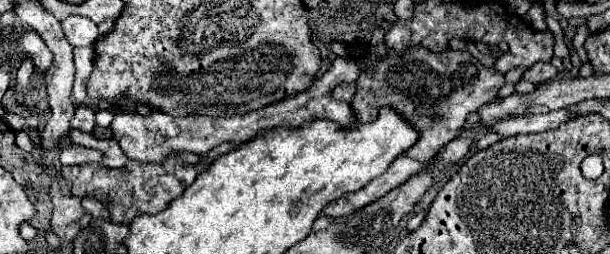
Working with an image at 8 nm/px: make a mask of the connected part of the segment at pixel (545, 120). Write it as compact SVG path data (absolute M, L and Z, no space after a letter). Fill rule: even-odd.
M557 109L557 111L549 111L547 115L519 115L513 119L505 119L487 129L499 133L501 137L511 137L511 135L519 135L519 133L541 133L541 131L557 129L561 125L561 121L565 123L575 117L577 115L573 115L571 109Z

